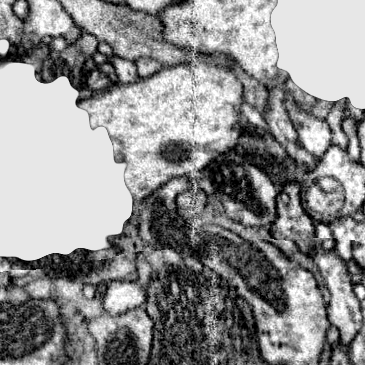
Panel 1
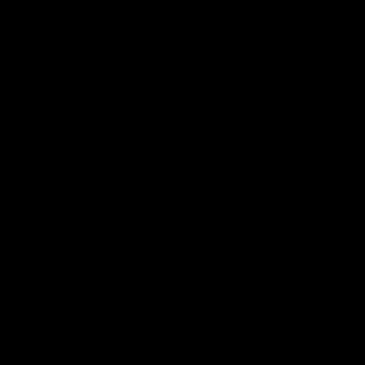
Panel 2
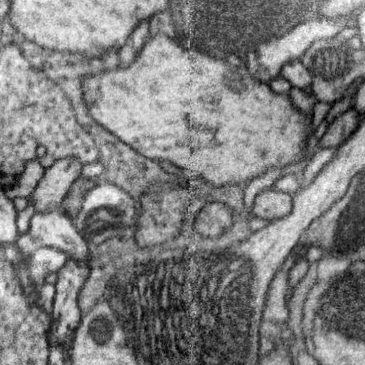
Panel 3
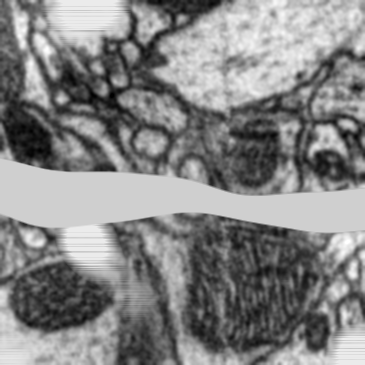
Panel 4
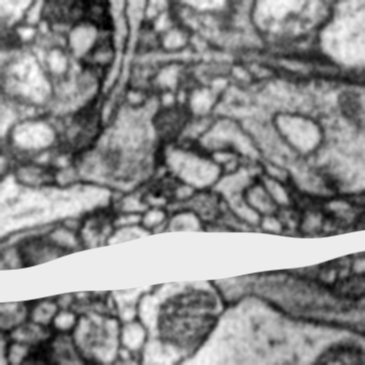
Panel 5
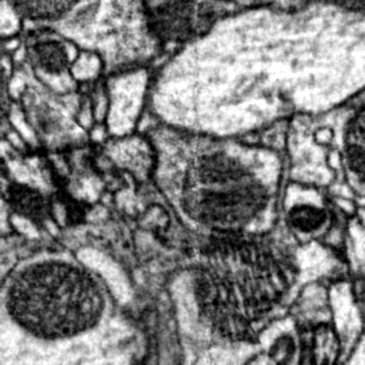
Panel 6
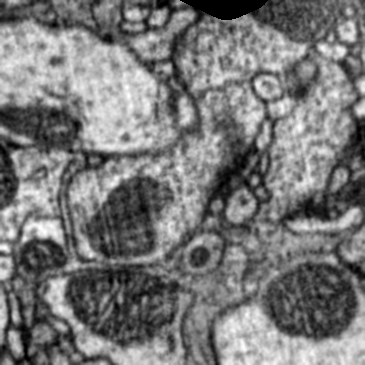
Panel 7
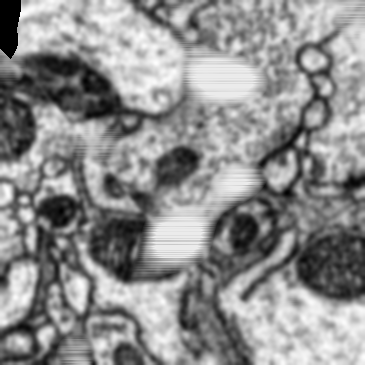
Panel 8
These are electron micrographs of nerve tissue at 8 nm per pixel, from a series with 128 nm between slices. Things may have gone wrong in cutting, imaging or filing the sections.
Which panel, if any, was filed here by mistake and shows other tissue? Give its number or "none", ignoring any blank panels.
5

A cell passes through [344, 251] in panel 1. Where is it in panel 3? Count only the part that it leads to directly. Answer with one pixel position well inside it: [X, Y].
[49, 261]

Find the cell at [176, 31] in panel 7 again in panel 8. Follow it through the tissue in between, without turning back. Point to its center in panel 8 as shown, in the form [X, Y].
[179, 17]

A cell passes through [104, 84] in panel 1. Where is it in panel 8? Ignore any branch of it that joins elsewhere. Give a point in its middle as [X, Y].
[313, 61]

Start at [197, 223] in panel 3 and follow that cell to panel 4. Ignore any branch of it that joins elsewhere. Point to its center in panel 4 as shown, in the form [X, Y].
[193, 173]

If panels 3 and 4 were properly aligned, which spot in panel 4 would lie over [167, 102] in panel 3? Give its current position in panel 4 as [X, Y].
[248, 57]

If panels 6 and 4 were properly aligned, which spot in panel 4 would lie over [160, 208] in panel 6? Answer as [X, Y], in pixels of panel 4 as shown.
[193, 166]

